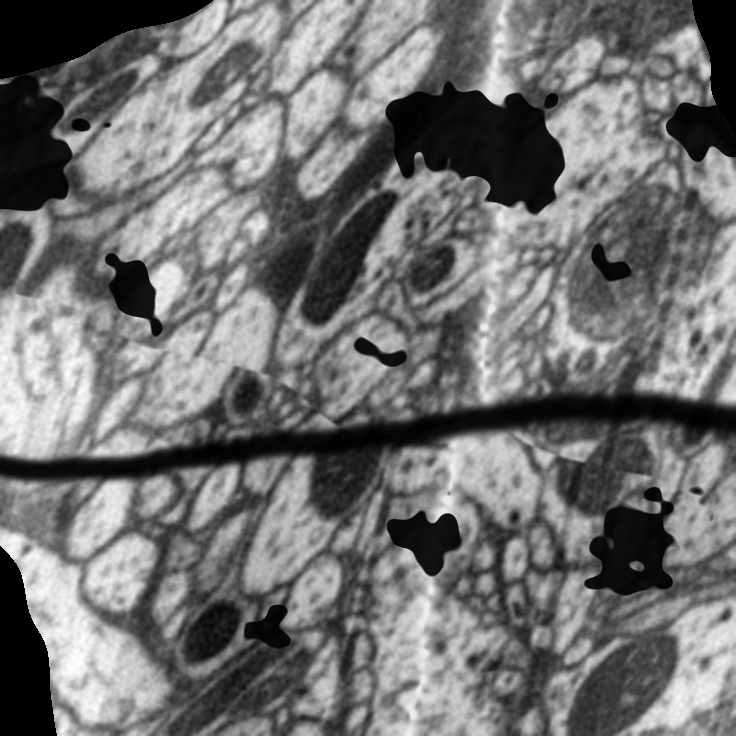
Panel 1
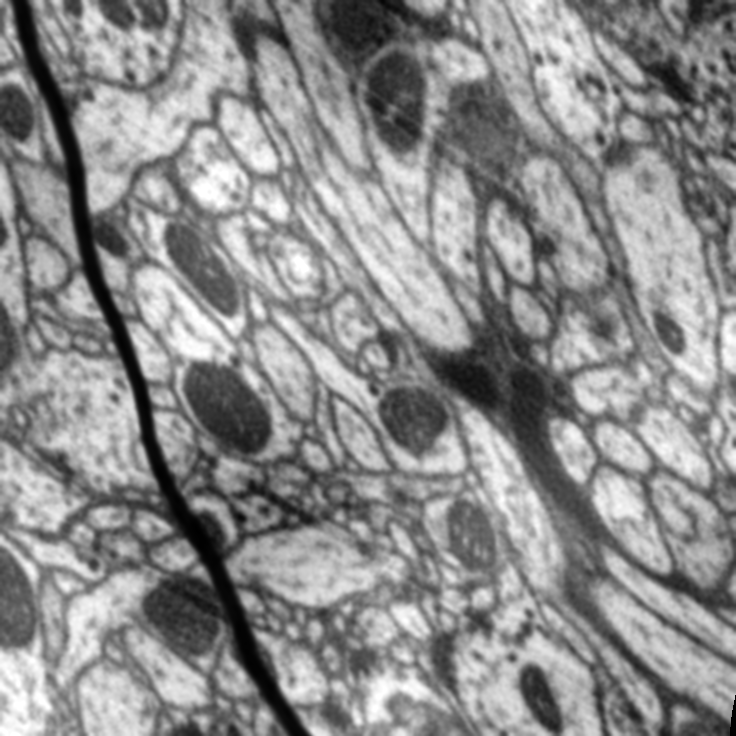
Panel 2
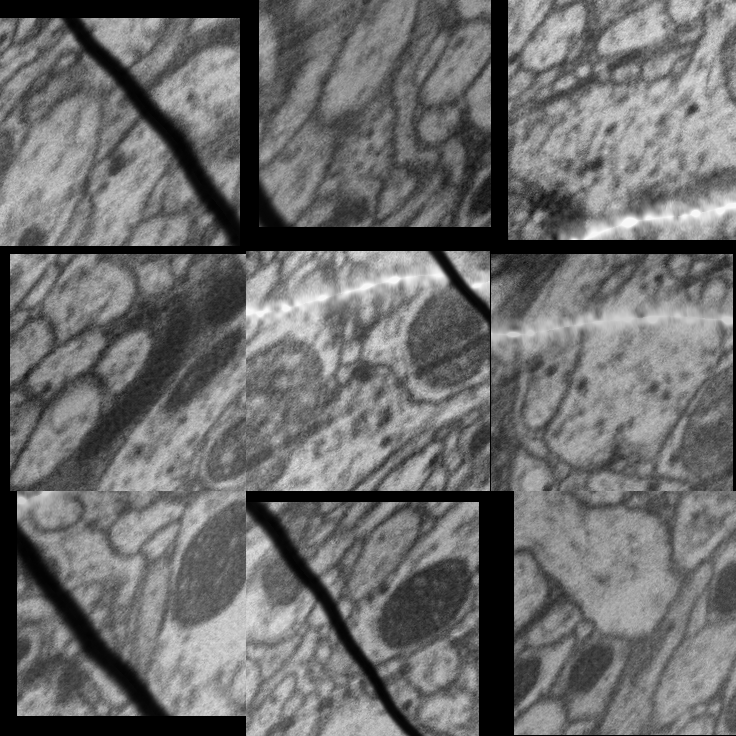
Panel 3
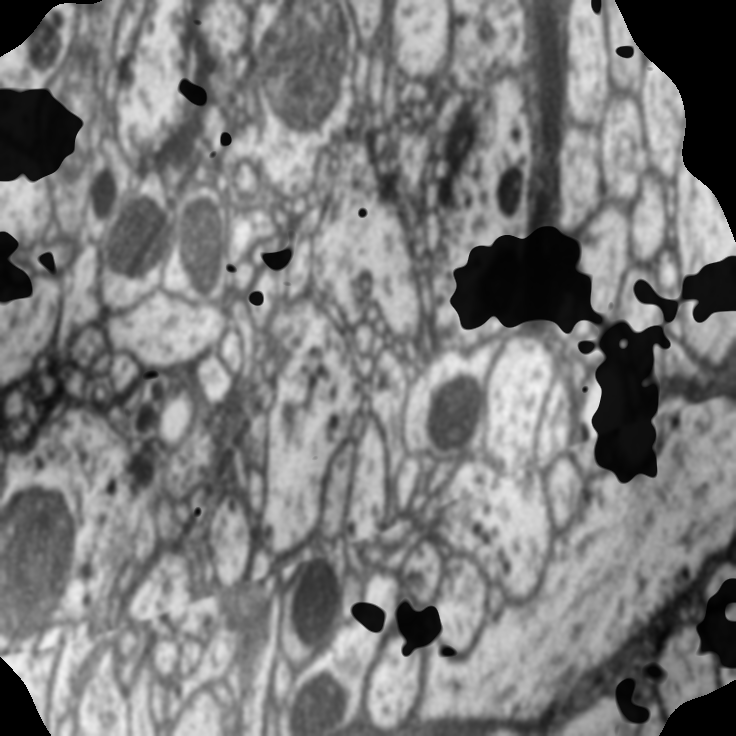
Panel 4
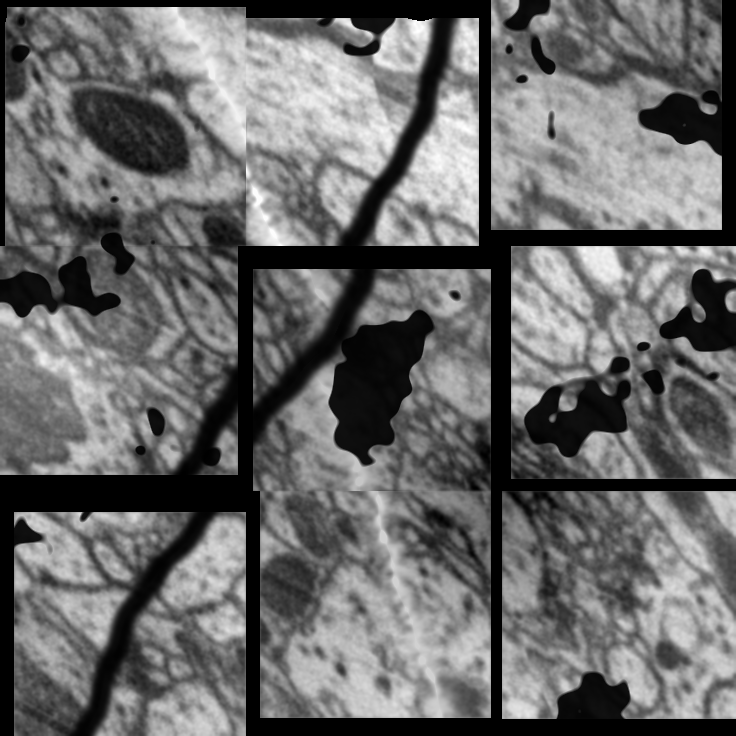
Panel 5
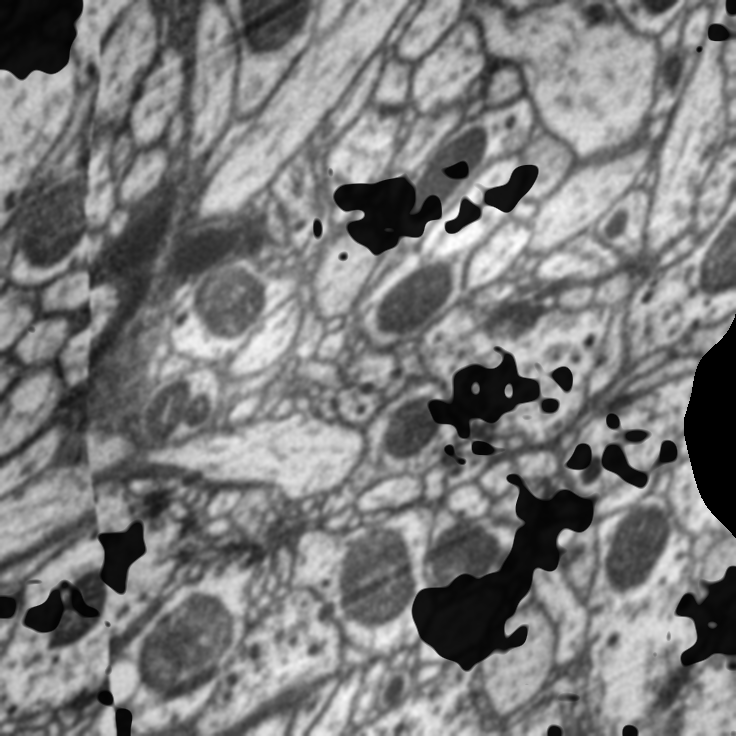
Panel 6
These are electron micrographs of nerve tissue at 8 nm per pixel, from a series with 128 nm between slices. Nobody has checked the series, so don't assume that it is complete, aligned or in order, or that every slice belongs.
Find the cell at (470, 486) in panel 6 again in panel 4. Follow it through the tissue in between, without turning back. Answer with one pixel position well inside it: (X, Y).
(85, 346)

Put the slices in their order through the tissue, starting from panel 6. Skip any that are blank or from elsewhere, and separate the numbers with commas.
6, 2, 3, 1, 4, 5

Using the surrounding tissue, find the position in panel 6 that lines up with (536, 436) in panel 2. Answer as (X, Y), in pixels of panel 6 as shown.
(113, 315)

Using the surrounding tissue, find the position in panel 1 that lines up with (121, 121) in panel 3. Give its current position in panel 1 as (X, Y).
(77, 241)

